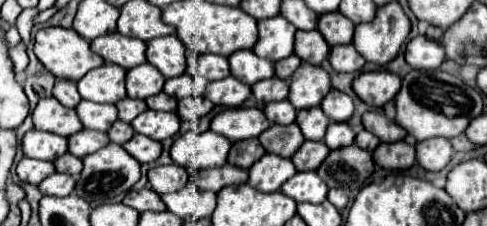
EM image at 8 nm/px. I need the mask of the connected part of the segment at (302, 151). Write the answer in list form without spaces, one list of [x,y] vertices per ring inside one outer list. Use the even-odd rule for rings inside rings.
[[[304,141],[302,147],[292,155],[292,163],[298,171],[314,171],[326,159],[330,149],[322,141]]]

